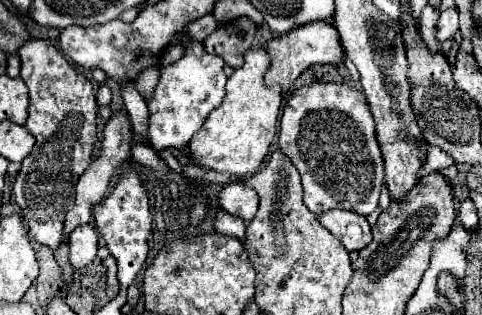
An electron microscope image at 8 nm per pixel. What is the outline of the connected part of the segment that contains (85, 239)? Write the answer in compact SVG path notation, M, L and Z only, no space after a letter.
M81 224L71 232L69 240L69 260L73 268L81 268L95 260L99 236L91 224Z

